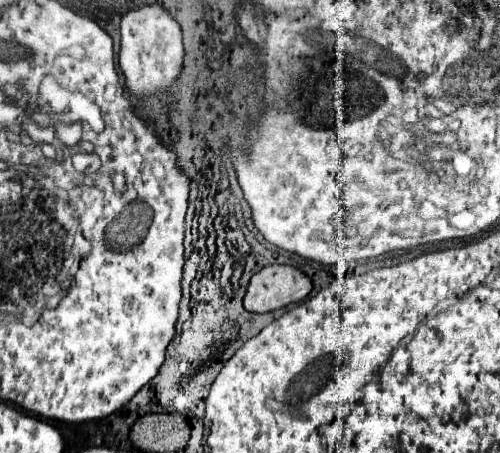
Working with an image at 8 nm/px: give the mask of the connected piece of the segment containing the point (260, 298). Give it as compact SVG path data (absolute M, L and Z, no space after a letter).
M268 265L248 285L244 307L252 313L268 313L302 301L312 291L312 281L290 265Z

